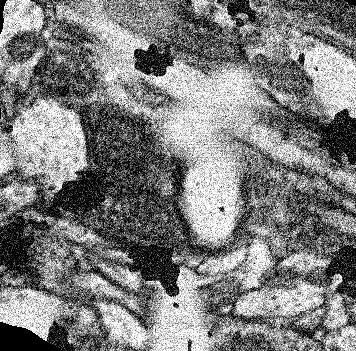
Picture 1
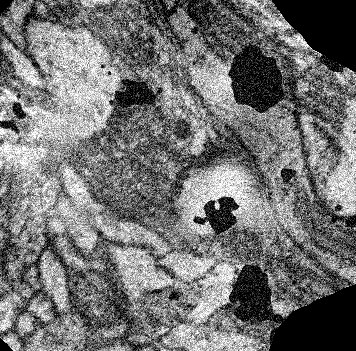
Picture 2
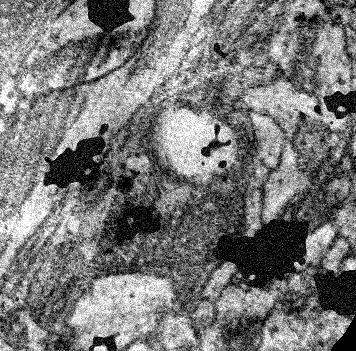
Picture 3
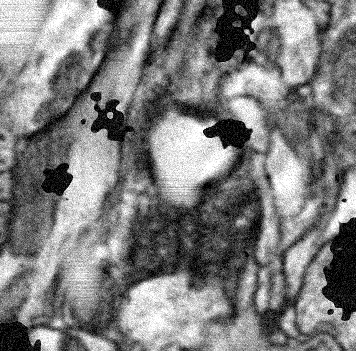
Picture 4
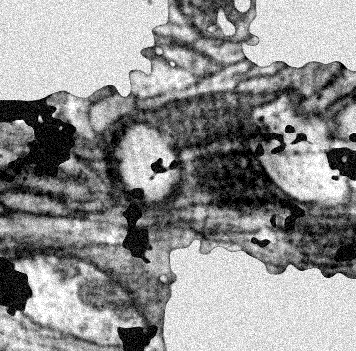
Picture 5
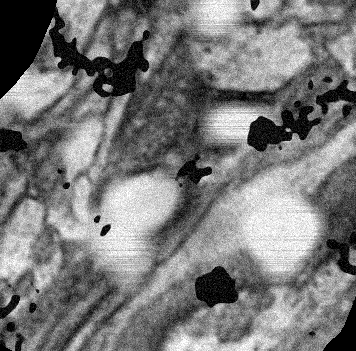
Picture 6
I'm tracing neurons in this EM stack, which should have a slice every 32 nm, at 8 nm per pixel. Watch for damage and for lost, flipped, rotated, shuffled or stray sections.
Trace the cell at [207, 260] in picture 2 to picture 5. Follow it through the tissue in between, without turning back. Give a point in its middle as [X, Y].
[122, 105]

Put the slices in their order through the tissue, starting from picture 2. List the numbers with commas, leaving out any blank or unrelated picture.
2, 3, 1, 6, 4, 5

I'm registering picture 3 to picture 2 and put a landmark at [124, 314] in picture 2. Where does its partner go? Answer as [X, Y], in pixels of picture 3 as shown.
[326, 177]

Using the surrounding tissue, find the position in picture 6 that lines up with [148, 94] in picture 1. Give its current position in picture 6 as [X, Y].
[257, 165]

